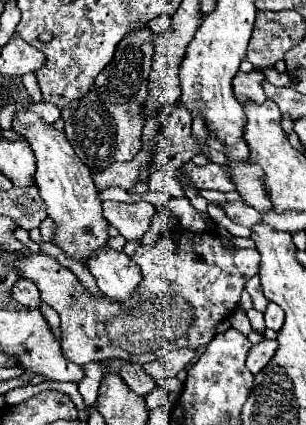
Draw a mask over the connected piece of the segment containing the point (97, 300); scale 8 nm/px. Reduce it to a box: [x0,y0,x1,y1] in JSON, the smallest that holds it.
[22,254,126,366]

